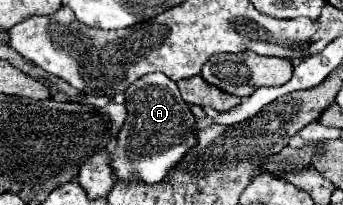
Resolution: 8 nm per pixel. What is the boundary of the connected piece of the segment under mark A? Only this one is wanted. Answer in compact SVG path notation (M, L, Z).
M148 73L126 89L128 117L112 151L112 169L116 179L138 177L144 183L158 183L166 173L196 145L196 117L182 101L178 85L164 73Z

